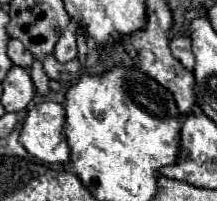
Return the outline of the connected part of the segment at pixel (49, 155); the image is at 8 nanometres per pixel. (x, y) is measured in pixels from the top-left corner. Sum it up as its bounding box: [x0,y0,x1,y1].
[19,100,69,164]

